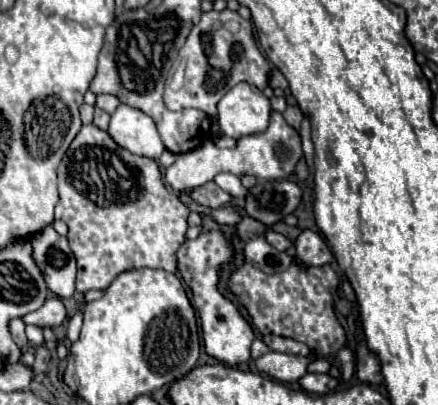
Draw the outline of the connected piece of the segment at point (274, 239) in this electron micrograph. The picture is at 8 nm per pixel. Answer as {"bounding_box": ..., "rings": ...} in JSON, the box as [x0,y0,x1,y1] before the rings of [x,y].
{"bounding_box":[265,232,291,252],"rings":[[[267,232],[267,234],[265,234],[265,238],[267,238],[267,242],[271,242],[271,246],[275,246],[275,248],[277,248],[277,250],[281,250],[281,252],[285,252],[285,250],[291,246],[291,240],[287,240],[283,234]]]}

